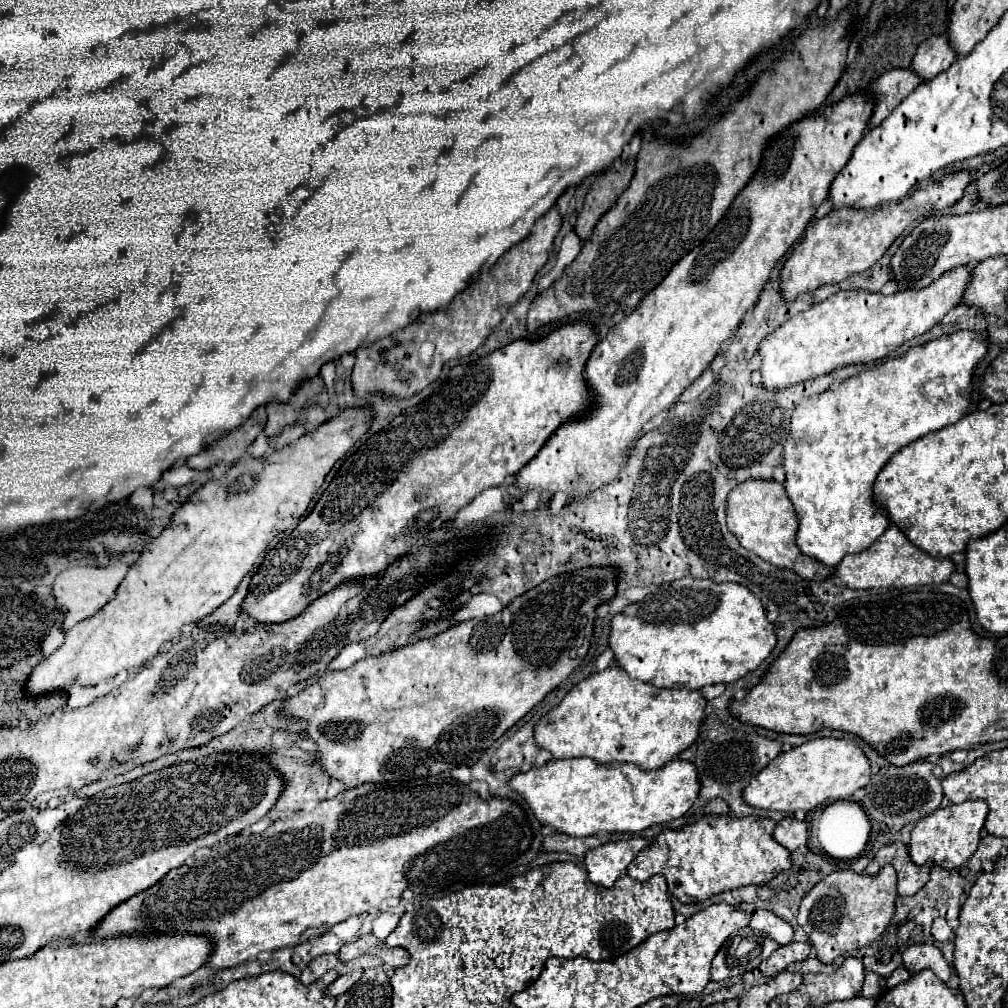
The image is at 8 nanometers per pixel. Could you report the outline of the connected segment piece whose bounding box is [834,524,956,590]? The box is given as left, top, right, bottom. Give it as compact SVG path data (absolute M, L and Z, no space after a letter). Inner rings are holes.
M892 524L866 552L848 554L836 566L836 580L844 582L848 588L906 588L906 586L924 586L924 584L942 584L948 582L954 572L954 562L950 558L934 558L920 548L916 548L904 532Z

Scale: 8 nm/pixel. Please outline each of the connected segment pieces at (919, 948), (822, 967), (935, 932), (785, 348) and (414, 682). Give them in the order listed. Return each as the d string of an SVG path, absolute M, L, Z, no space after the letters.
M912 944L906 948L904 956L904 968L910 974L922 972L922 970L932 970L942 982L948 982L952 970L950 964L944 960L940 948L934 944Z
M808 958L803 962L792 963L787 968L788 970L786 971L791 973L808 974L813 972L814 974L830 974L836 970L836 965L834 963L823 964L820 960L816 960L816 958Z
M936 918L932 924L932 936L940 942L948 942L952 938L952 928L948 926L948 922L944 918Z
M958 266L922 290L904 290L890 296L868 290L840 290L806 312L792 316L760 344L762 384L784 390L808 378L836 370L842 364L874 362L894 352L906 340L936 326L956 308L968 288L972 268Z
M586 566L554 576L512 600L496 616L474 618L416 644L380 656L366 656L346 670L326 672L298 696L288 698L282 714L306 720L304 732L308 740L318 744L320 766L330 776L344 780L346 788L364 782L440 774L460 764L472 766L492 742L584 662L594 636L596 608L616 596L616 576L618 572L612 566Z

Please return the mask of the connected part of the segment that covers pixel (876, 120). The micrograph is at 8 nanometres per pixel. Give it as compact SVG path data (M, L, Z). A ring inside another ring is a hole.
M894 68L884 72L878 80L868 86L868 92L874 96L874 112L870 118L870 126L882 124L888 114L918 86L922 78L912 68Z

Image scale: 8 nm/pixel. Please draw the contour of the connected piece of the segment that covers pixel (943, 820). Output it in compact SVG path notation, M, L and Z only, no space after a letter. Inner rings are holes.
M966 800L960 804L948 804L944 808L938 808L936 812L922 818L914 830L910 840L910 856L914 864L938 864L944 870L960 868L978 848L980 832L984 826L988 814L988 804L984 800Z

